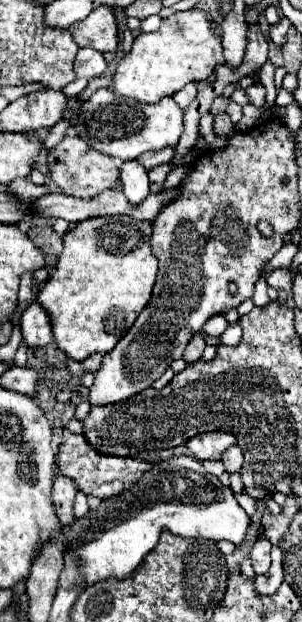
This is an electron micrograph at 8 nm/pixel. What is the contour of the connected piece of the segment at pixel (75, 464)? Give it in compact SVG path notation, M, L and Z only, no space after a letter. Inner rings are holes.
M63 430L63 442L59 446L57 466L59 472L69 476L81 492L103 500L103 498L117 496L119 492L123 492L123 488L131 488L131 484L143 478L149 472L149 468L155 464L137 458L127 458L127 456L103 456L101 452L91 448L91 444L87 444L87 438L83 434L73 434L69 430Z

